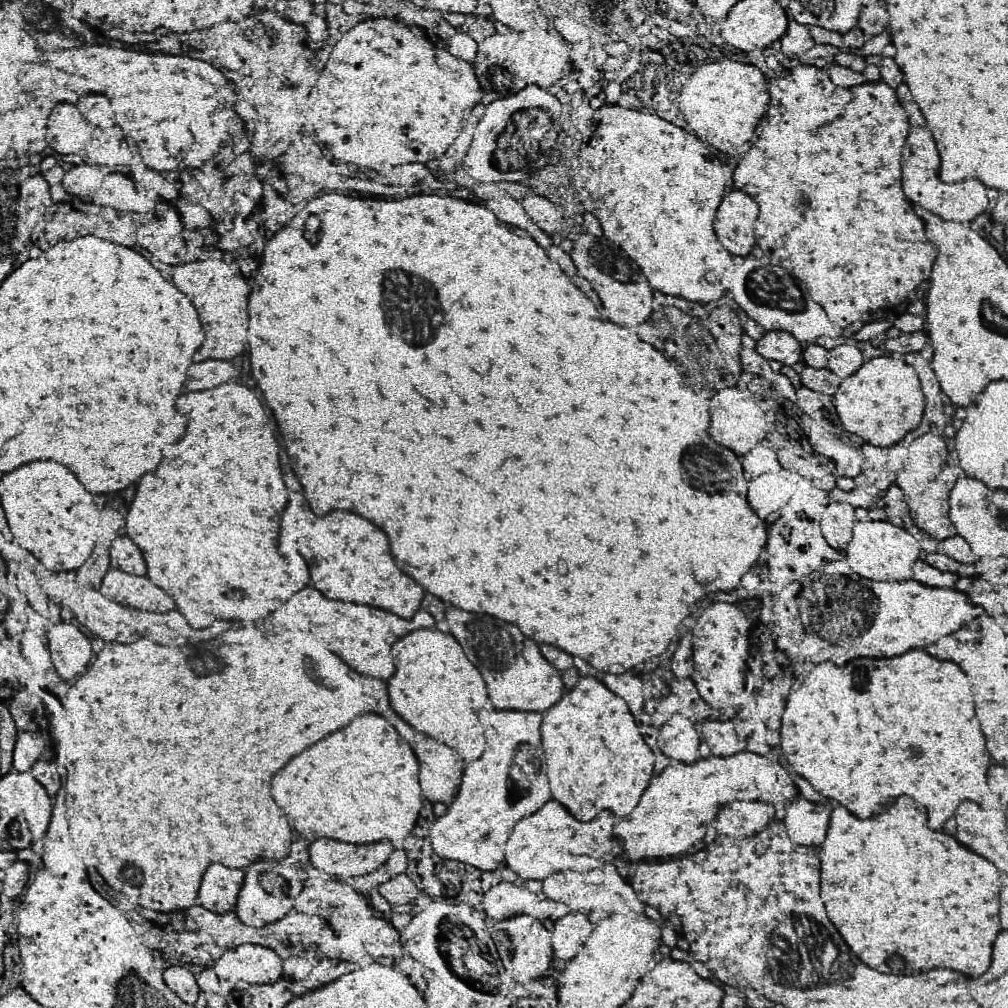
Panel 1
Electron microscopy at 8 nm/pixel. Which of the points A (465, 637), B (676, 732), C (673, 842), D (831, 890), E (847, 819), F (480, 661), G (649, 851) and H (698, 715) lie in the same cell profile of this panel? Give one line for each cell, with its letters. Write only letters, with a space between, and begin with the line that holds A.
A F
B
C G
D E
H

